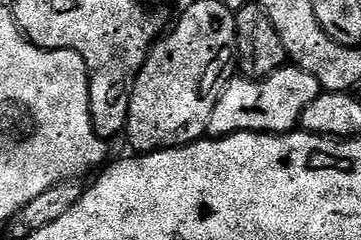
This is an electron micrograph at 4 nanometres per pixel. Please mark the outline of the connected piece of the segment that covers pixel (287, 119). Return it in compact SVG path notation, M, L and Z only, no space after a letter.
M286 64L266 78L235 76L225 85L209 121L210 139L232 134L287 134L298 129L303 112L311 100L323 93L319 80L303 68Z

